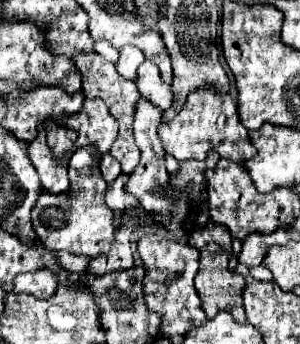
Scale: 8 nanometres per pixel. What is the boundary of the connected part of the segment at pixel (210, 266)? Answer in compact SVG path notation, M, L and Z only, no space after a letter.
M208 223L208 227L192 231L190 245L200 249L200 269L196 275L196 289L202 299L202 309L208 319L214 319L218 311L228 311L230 315L234 315L236 323L244 323L246 315L244 315L244 305L242 305L242 291L244 291L246 281L242 275L228 271L228 257L232 255L230 243L232 243L230 231L216 223Z

